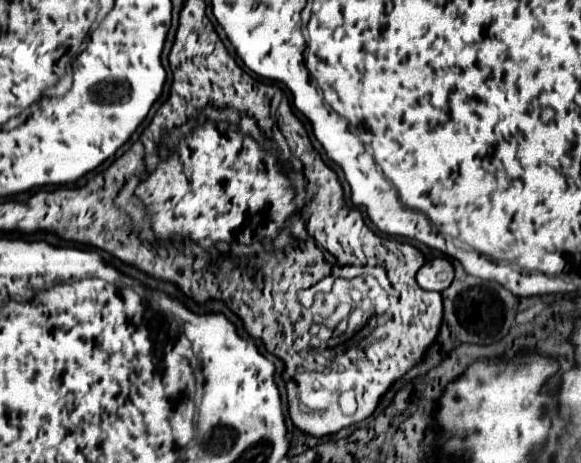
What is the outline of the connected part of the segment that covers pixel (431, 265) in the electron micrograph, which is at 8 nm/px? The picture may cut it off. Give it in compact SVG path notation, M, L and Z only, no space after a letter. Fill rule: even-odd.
M448 259L428 261L416 275L416 281L426 291L444 291L454 279L454 267Z

